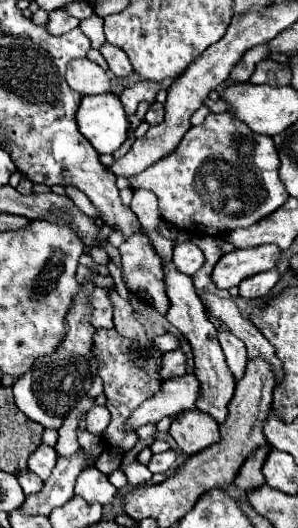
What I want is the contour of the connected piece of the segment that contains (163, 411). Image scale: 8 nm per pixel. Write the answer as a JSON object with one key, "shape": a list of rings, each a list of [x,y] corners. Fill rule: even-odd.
{"shape":[[[184,375],[182,379],[168,379],[162,383],[162,391],[148,399],[134,411],[128,421],[130,429],[138,429],[146,423],[158,423],[164,417],[178,415],[184,411],[196,409],[196,401],[200,395],[200,381],[194,375]]]}

